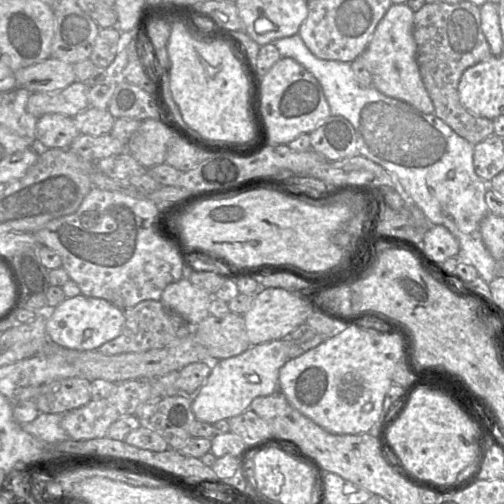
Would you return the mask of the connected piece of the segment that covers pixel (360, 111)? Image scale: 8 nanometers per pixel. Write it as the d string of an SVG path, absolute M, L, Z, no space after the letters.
M297 33L275 40L274 45L282 57L290 57L302 64L320 83L330 107L331 115L343 116L354 127L357 135L358 154L386 169L396 178L408 197L422 210L431 225L446 227L459 242L459 263L473 266L478 276L487 284L499 275L499 264L483 243L480 222L489 214L485 194L489 184L474 171L474 145L455 133L434 113L426 114L412 105L386 96L375 87L361 87L356 81L351 63L325 60L316 57Z

